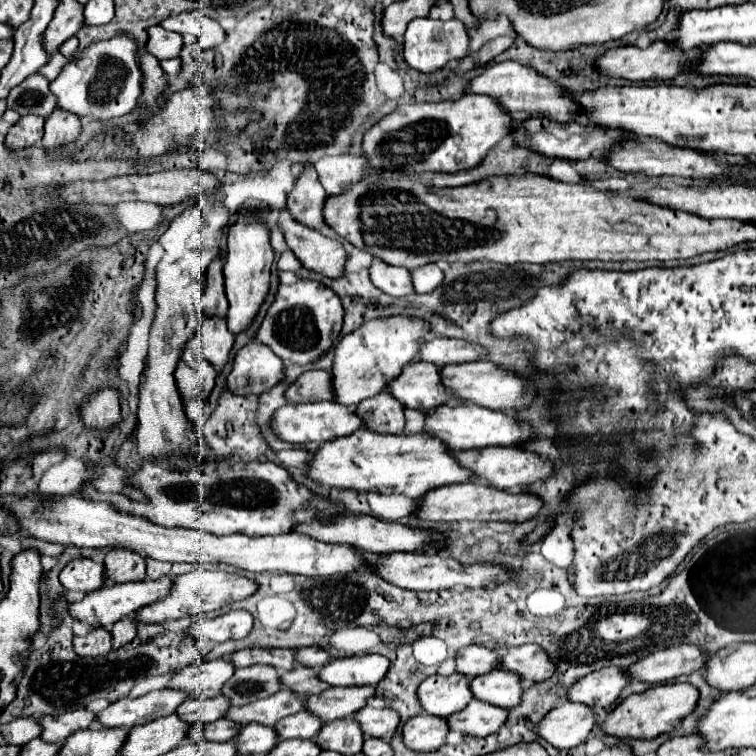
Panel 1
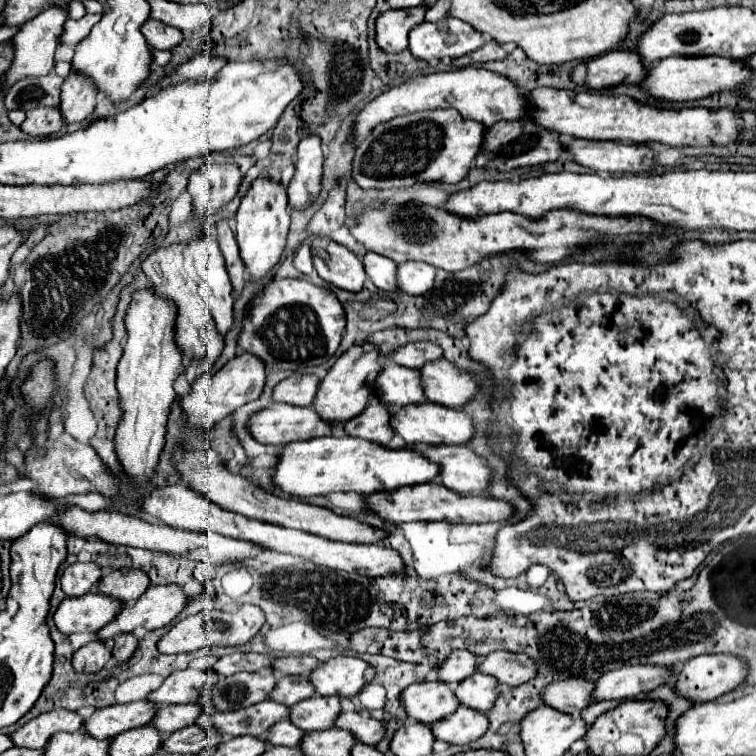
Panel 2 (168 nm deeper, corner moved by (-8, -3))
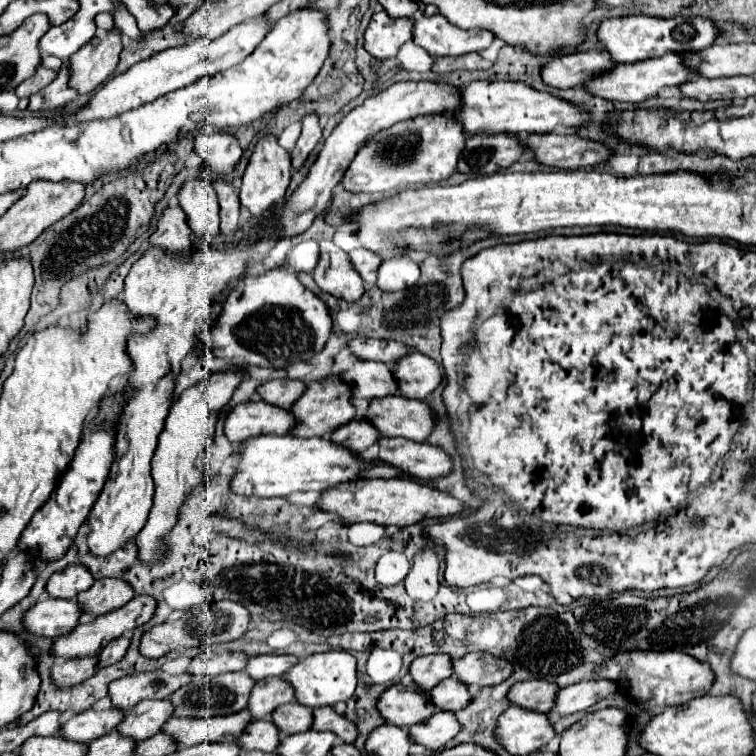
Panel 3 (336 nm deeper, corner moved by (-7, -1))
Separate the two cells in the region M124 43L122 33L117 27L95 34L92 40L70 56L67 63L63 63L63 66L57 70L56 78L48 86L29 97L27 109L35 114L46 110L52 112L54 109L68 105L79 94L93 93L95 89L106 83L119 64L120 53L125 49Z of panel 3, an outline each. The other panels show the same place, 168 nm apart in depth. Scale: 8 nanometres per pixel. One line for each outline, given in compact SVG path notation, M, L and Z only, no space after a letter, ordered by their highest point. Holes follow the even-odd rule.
M117 27L95 34L92 40L79 48L78 52L72 54L67 61L70 68L69 85L76 89L80 95L93 93L95 89L106 83L119 64L120 53L125 49L124 43L122 33Z
M63 63L63 66L57 70L56 78L48 86L29 97L27 109L39 114L40 111L52 112L54 109L68 105L79 95L79 92L69 85L69 80L69 63Z

